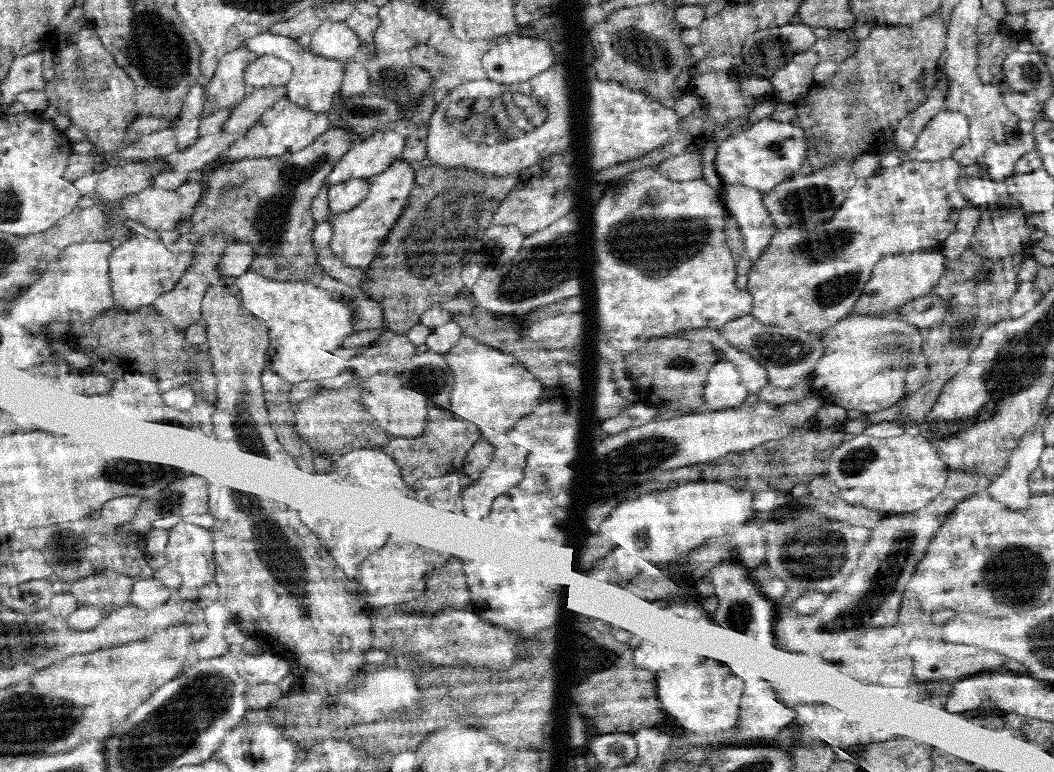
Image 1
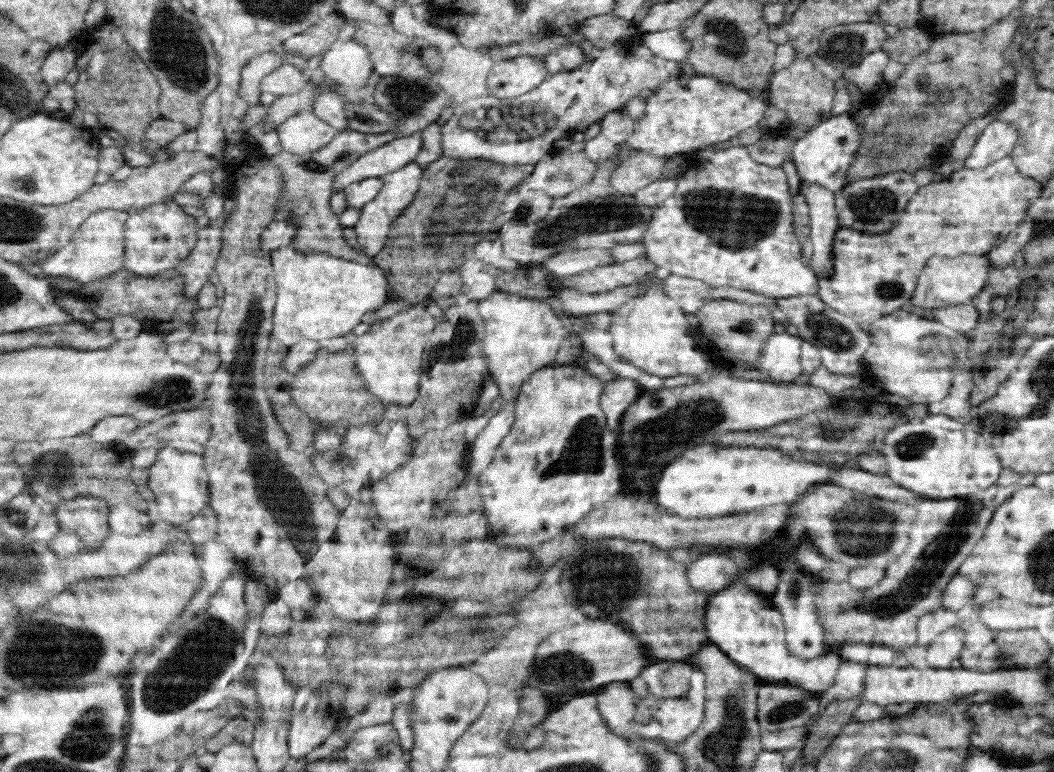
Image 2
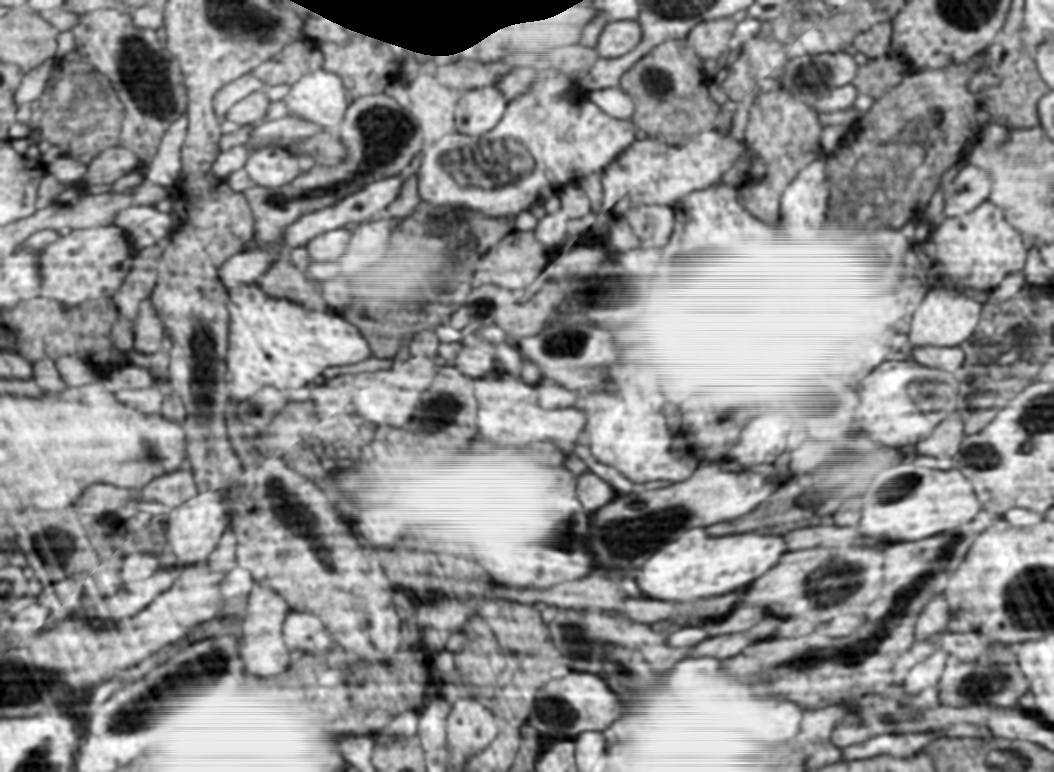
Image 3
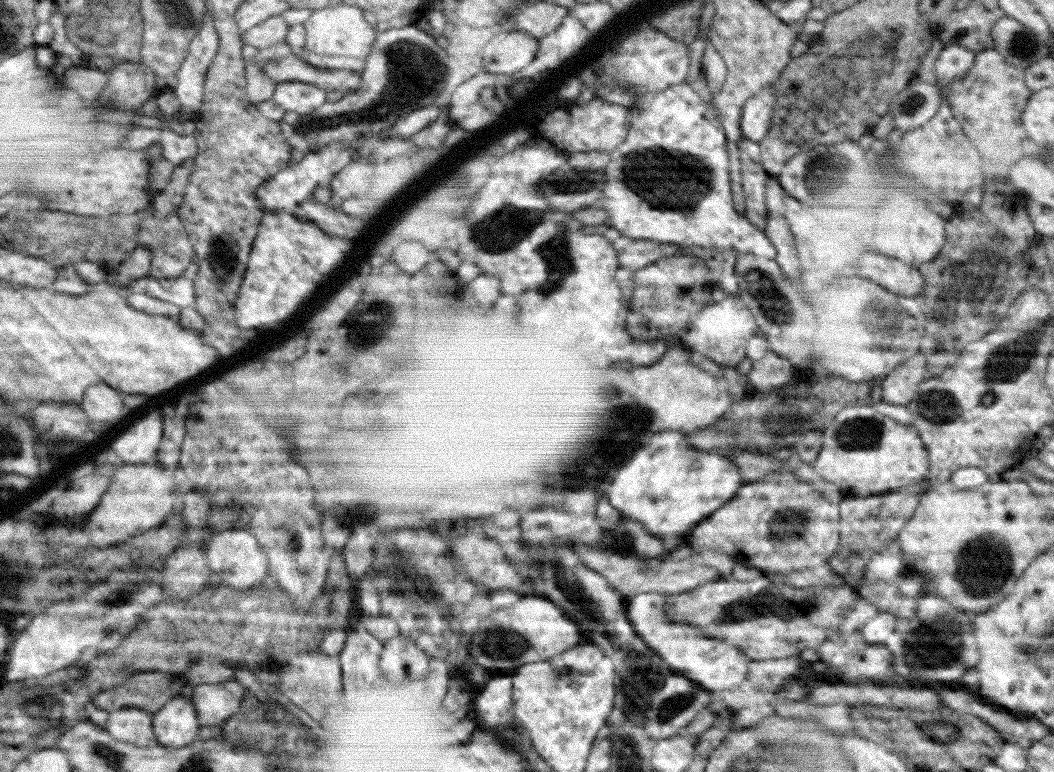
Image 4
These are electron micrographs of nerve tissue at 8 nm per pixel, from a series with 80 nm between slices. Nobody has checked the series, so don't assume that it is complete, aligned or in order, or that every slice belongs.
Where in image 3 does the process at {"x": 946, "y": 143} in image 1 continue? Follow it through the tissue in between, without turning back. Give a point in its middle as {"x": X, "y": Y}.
{"x": 971, "y": 186}

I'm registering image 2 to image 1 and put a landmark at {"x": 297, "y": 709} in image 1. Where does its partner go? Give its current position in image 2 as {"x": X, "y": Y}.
{"x": 310, "y": 637}

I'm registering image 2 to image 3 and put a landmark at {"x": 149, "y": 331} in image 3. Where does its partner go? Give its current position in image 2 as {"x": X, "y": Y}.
{"x": 208, "y": 291}

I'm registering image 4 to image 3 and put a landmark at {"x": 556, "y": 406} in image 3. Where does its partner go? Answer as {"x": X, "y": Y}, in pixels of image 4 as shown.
{"x": 501, "y": 293}

